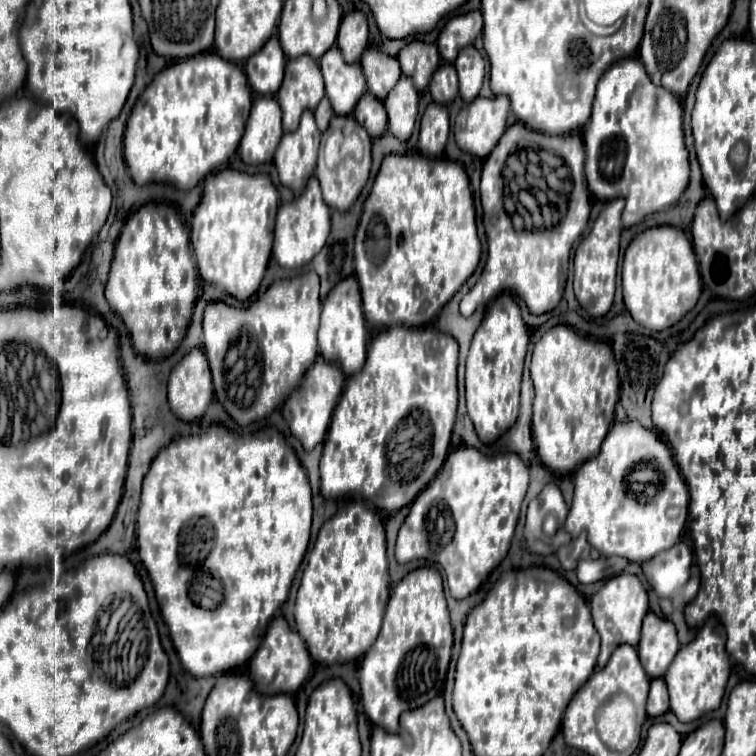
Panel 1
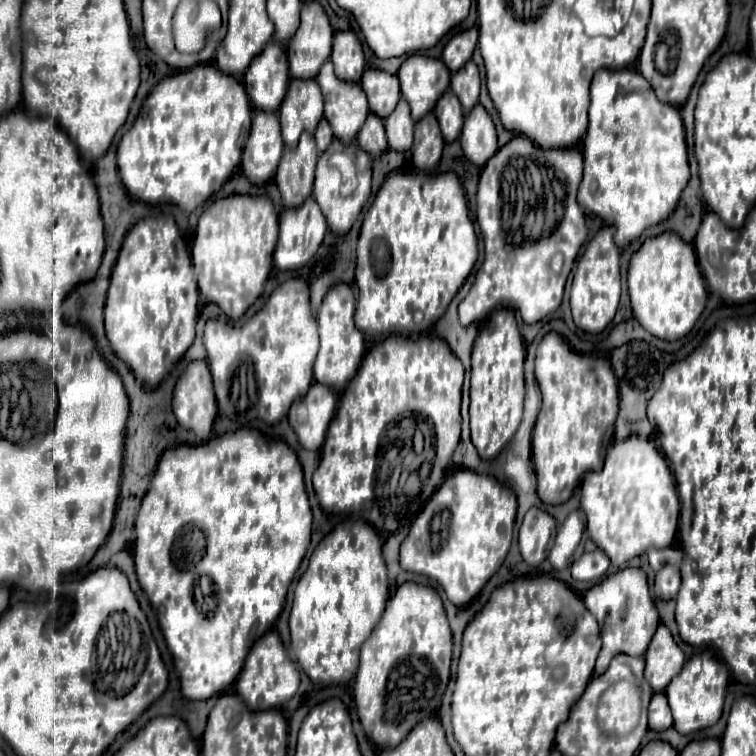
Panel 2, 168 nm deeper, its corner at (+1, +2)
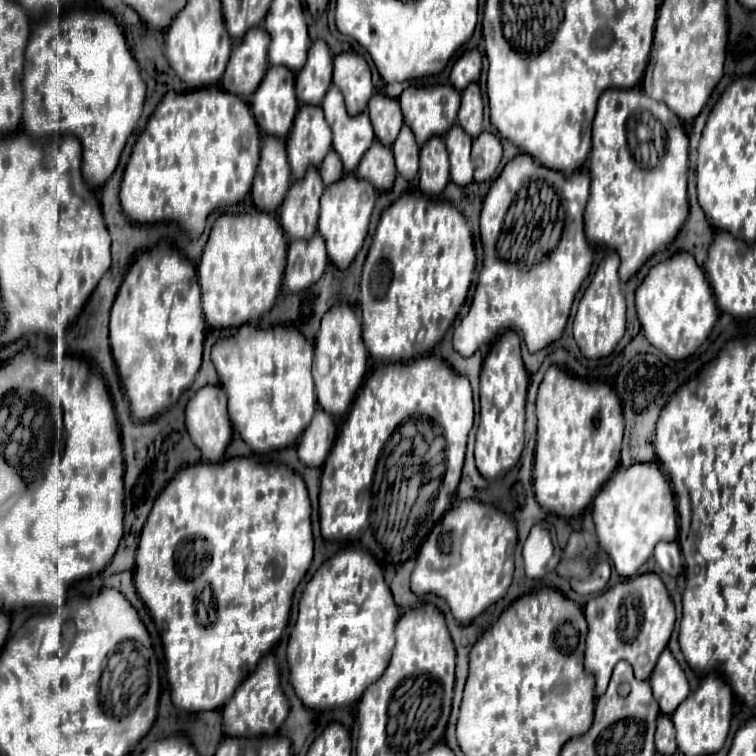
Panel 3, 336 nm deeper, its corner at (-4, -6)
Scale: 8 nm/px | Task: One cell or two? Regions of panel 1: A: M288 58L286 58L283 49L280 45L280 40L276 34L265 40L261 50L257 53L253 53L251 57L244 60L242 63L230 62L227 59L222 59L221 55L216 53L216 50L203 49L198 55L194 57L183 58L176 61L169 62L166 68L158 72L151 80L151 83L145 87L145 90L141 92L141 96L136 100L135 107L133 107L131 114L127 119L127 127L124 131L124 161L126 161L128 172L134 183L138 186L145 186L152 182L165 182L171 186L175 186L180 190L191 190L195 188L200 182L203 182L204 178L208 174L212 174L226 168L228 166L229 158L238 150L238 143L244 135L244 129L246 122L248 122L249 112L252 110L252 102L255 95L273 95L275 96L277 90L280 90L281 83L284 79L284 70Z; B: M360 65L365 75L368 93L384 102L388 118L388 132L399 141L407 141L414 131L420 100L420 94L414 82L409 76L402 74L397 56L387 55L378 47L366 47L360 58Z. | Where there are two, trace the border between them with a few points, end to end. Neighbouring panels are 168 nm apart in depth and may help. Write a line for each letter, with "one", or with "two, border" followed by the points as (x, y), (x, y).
A: two, border (241, 63), (245, 78), (255, 94)
B: two, border (402, 74), (392, 88), (383, 101)

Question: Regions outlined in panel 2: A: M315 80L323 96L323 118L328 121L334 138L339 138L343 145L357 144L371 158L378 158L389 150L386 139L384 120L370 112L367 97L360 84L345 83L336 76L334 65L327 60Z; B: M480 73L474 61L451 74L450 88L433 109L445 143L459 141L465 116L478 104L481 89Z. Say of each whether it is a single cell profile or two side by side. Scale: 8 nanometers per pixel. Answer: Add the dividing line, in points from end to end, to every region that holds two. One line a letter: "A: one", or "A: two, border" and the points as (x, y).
A: two, border (370, 112), (355, 136), (355, 143)
B: two, border (448, 90), (461, 104), (464, 116)

